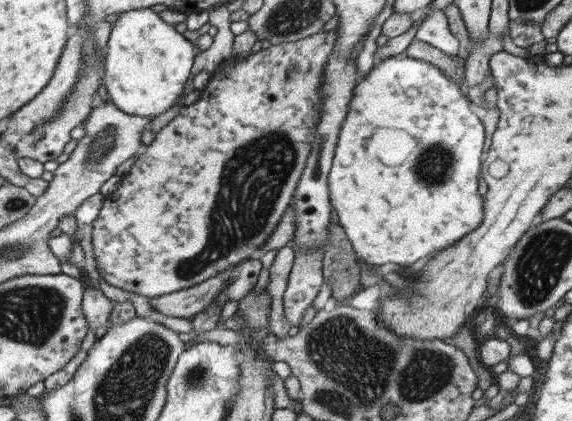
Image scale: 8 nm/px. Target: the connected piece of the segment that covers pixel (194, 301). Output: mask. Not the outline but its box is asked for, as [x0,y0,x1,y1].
[150,269,234,319]

